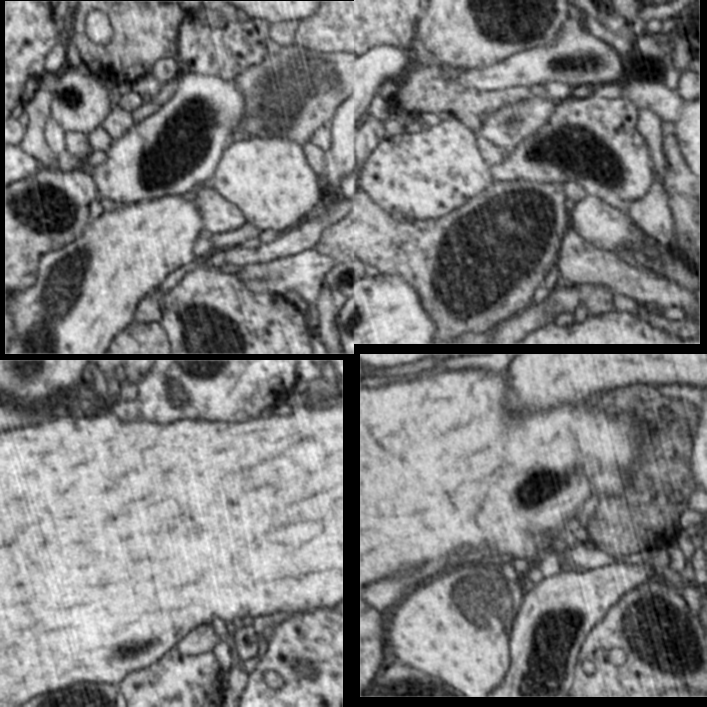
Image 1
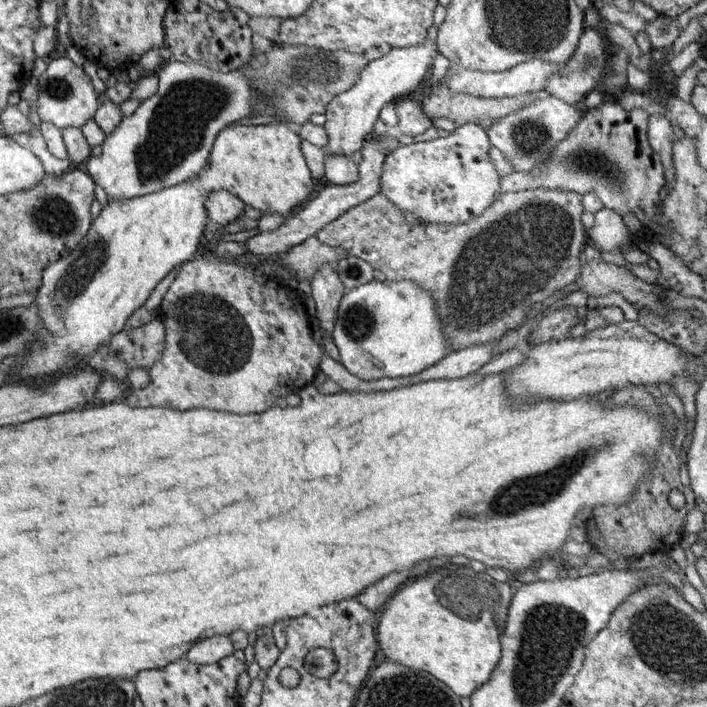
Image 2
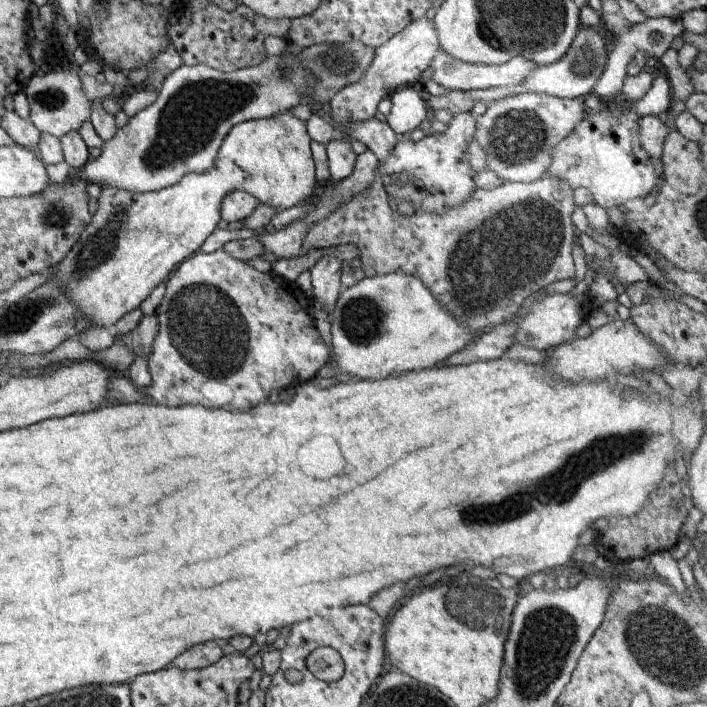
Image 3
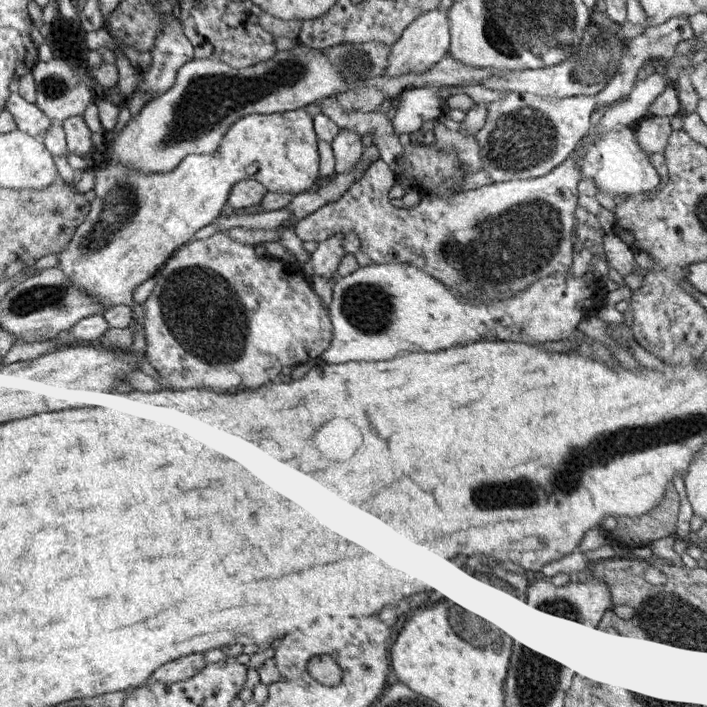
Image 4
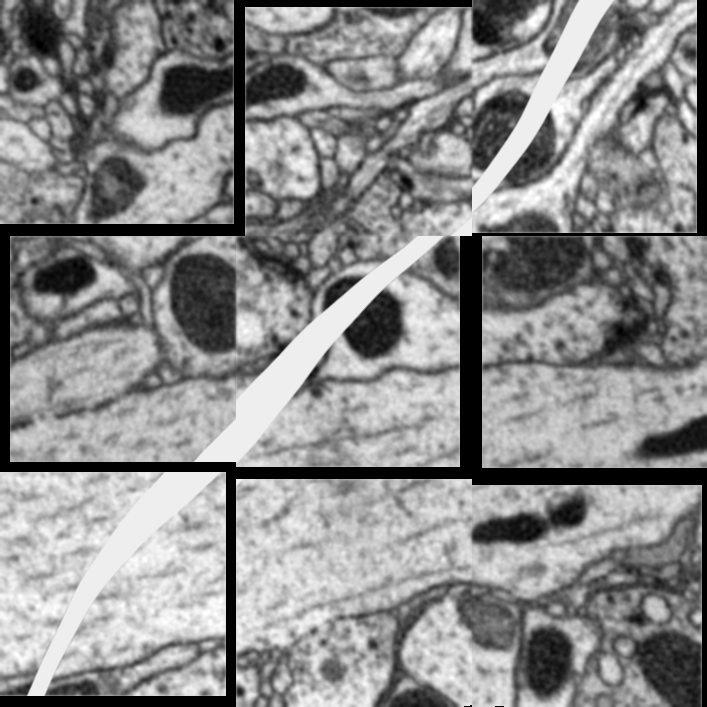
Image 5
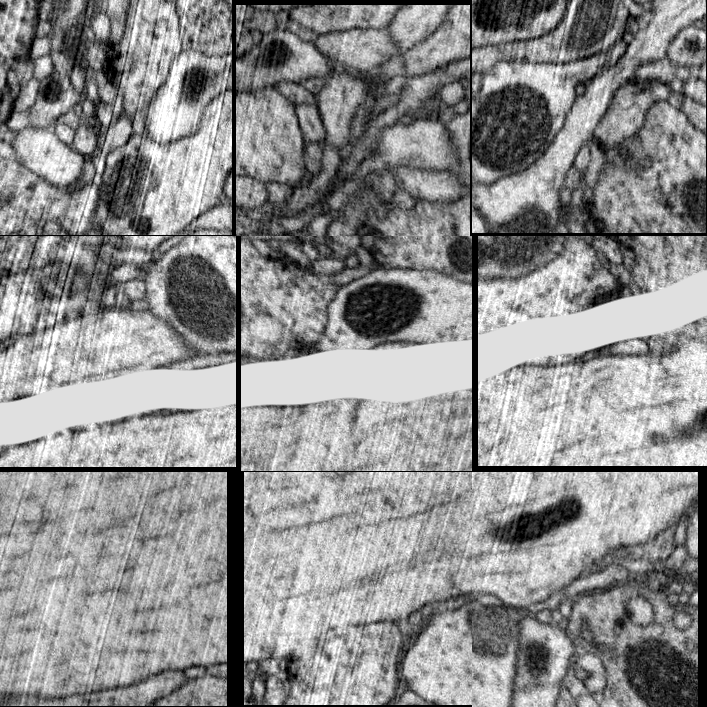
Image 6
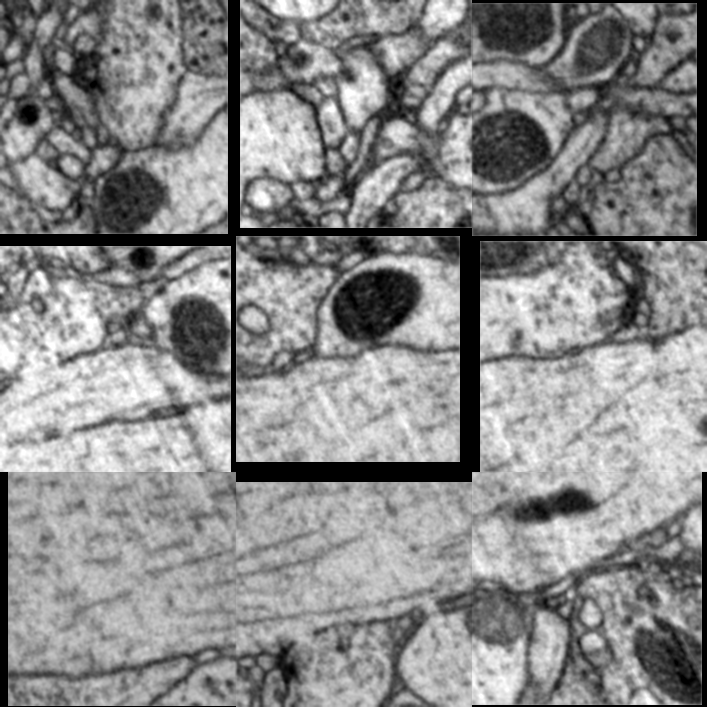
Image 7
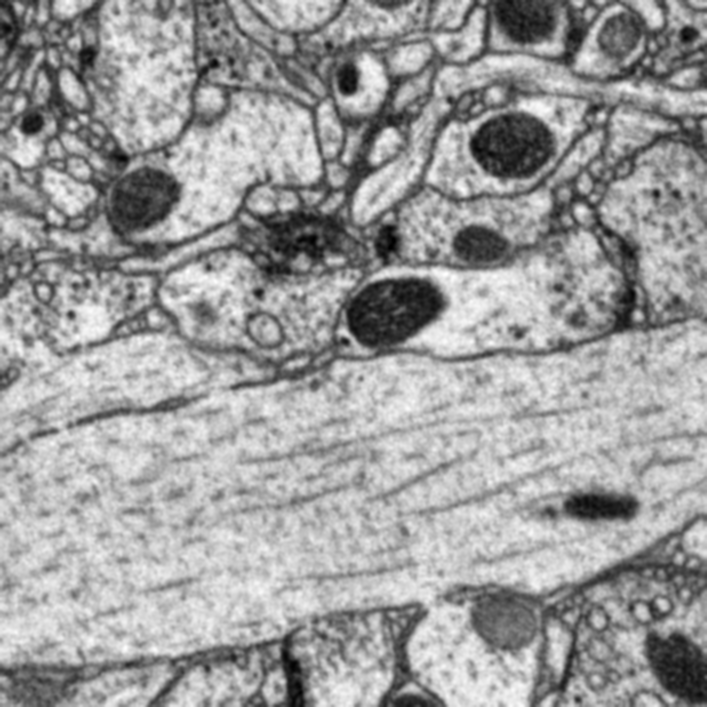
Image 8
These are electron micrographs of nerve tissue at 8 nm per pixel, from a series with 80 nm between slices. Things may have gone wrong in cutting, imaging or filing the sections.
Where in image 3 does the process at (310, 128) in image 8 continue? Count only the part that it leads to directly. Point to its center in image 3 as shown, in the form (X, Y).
(136, 240)

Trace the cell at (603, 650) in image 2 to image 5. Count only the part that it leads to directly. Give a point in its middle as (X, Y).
(686, 670)

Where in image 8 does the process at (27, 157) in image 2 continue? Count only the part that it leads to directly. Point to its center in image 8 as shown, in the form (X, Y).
(62, 190)

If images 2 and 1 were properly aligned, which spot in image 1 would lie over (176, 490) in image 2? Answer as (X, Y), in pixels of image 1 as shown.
(161, 495)

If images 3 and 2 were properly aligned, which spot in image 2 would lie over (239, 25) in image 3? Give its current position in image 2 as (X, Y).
(229, 25)

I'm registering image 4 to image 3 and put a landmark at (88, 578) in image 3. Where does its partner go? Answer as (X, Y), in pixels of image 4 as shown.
(73, 589)

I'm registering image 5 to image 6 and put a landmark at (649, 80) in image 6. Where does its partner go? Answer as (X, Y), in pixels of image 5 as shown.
(651, 91)

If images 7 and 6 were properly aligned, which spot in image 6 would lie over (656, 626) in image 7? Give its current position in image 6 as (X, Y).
(650, 650)

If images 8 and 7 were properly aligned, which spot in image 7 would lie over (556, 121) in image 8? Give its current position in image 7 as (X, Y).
(546, 123)

